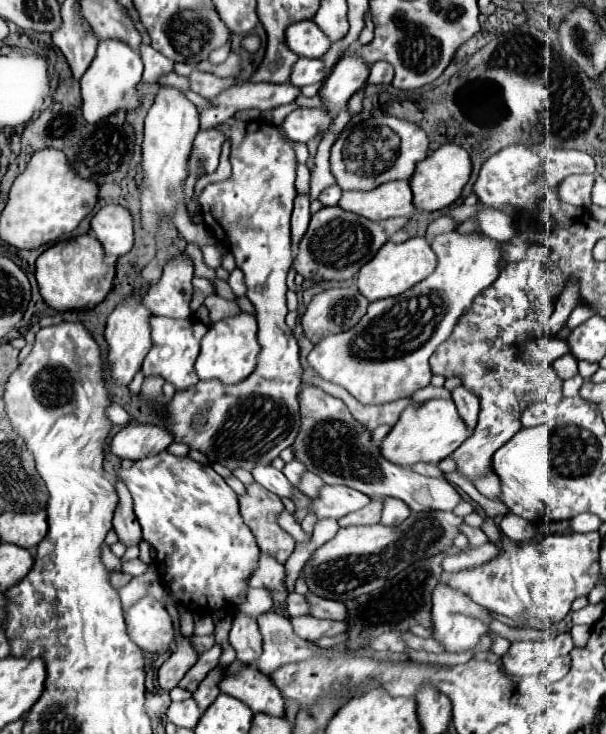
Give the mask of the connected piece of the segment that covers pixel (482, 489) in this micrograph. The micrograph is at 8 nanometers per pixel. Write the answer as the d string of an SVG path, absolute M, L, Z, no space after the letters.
M491 471L487 477L477 479L475 487L477 487L477 491L479 491L481 495L485 495L487 499L491 499L491 501L501 501L501 499L499 499L499 495L501 495L501 491L499 491L499 481L495 479L495 473L493 473L493 471Z

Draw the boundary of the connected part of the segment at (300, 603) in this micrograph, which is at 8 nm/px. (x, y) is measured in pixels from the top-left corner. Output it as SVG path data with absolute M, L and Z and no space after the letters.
M289 593L289 595L287 595L285 611L287 611L289 617L305 615L305 613L307 613L307 601L305 601L305 597L299 595L299 593Z

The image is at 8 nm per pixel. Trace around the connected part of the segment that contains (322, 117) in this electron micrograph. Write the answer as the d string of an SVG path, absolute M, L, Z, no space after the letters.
M295 109L293 113L289 113L283 119L283 123L279 127L285 131L285 135L291 141L307 143L323 127L327 129L329 123L331 123L329 115L325 115L325 111L321 111L321 109Z

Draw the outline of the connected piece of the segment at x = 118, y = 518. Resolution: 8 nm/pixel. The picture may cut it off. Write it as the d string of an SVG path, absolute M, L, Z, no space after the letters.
M117 483L117 493L119 493L119 505L115 509L113 529L125 547L135 547L141 543L141 527L133 515L133 499L129 499L129 491L125 491L121 483Z

